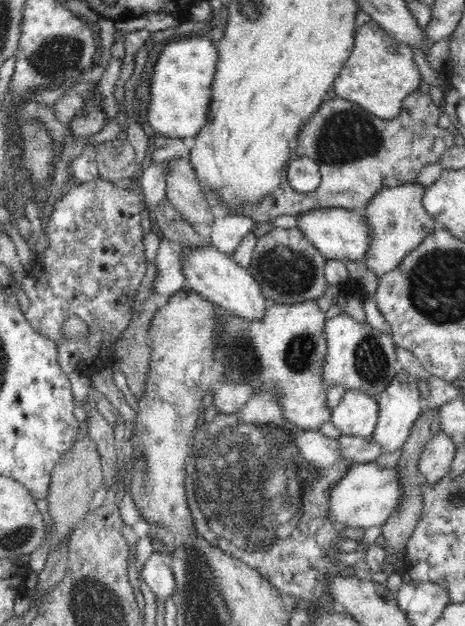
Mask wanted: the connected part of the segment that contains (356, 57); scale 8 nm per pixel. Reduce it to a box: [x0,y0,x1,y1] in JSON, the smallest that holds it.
[332,20,421,120]

